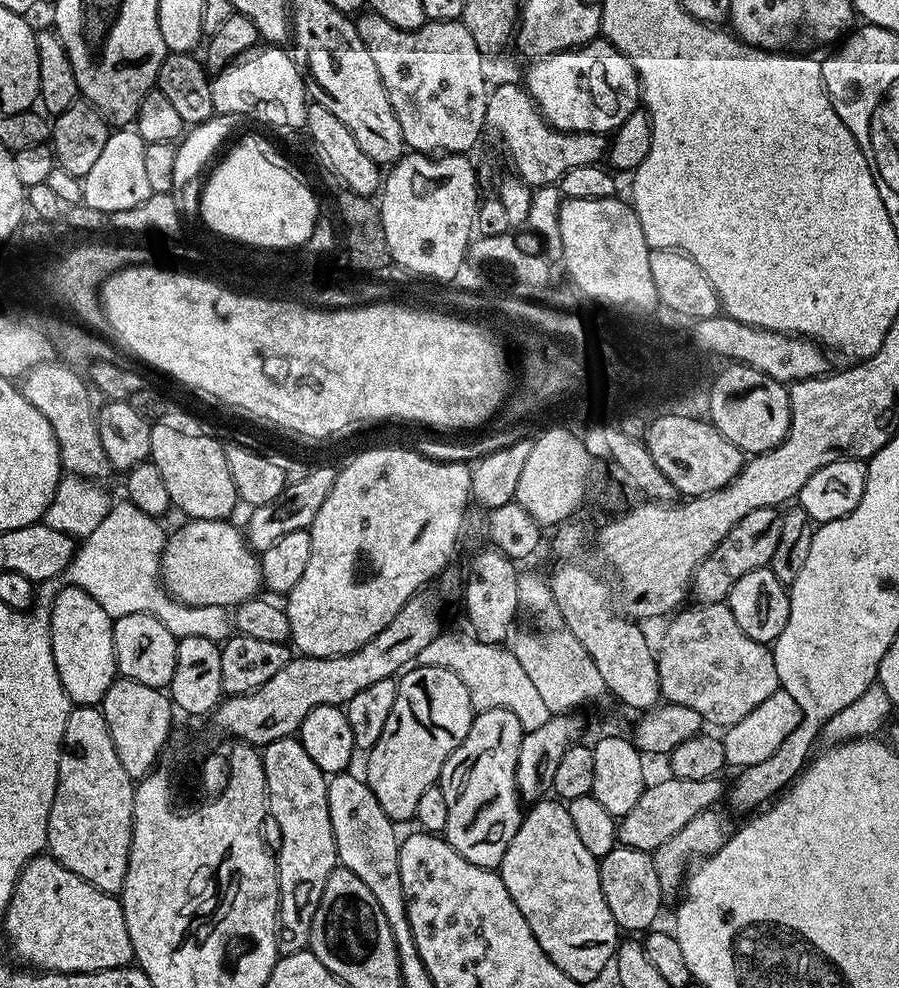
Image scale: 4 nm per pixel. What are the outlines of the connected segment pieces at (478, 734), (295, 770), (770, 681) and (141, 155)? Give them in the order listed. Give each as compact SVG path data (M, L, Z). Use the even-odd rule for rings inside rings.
M490 709L473 715L472 725L466 738L446 758L442 766L438 786L446 794L446 826L443 837L466 862L474 862L479 868L499 869L506 854L506 846L514 838L522 819L522 801L516 788L518 770L518 750L522 746L524 728L519 724L516 713L508 709Z
M290 736L263 745L262 755L270 820L280 827L280 951L302 952L310 942L310 930L318 902L322 902L322 890L326 890L326 878L338 867L334 830L330 826L329 777L314 766L299 739Z
M727 603L700 604L695 607L685 607L667 621L668 629L664 632L660 648L658 644L656 657L660 694L669 704L690 706L690 710L698 710L698 714L702 714L709 725L731 726L742 722L742 718L746 718L746 714L750 714L754 706L762 706L762 702L766 702L766 698L770 698L770 694L780 688L778 670L774 666L769 645L759 644L757 640L750 638L746 630L738 626Z
M120 126L109 131L106 146L87 174L82 177L82 204L91 210L105 214L114 211L133 210L153 194L145 169L146 144L135 127Z

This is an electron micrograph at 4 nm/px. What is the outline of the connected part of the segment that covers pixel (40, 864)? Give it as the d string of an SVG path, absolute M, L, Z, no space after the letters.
M50 854L36 856L20 871L2 924L8 944L17 956L15 959L32 970L108 972L111 968L129 967L134 960L124 908L119 899L113 893L98 890L90 882L78 878L78 874L66 870L66 866L59 864Z

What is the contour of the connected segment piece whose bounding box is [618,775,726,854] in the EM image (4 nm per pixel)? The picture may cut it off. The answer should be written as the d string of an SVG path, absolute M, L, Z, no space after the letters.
M669 775L667 779L657 784L649 783L642 798L638 798L638 803L630 809L630 814L619 817L618 840L623 847L655 854L662 842L670 842L690 818L702 814L707 808L716 808L719 800L723 801L726 796L726 784L714 776L691 780Z

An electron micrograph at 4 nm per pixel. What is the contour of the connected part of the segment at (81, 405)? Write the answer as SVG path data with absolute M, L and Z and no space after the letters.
M45 362L34 366L22 378L22 391L24 397L50 422L54 430L54 438L60 449L68 446L92 446L99 447L100 429L98 427L98 416L92 412L92 400L88 397L89 385L85 377L68 367L63 362Z

